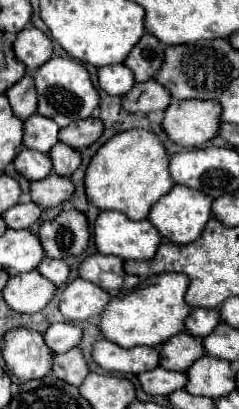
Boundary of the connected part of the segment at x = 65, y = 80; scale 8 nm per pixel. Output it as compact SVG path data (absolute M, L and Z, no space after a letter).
M51 58L49 62L45 62L41 68L33 72L33 80L35 80L37 98L39 98L37 114L55 120L59 128L65 128L75 120L89 118L99 104L99 94L89 78L89 72L77 60Z

